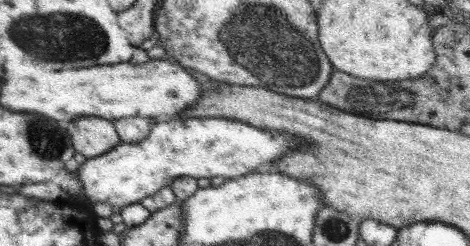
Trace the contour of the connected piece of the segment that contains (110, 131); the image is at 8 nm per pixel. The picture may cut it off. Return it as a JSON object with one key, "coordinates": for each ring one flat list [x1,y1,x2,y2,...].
{"coordinates":[[82,116,68,123,75,148,86,158,93,158,121,143,112,121,96,116]]}

